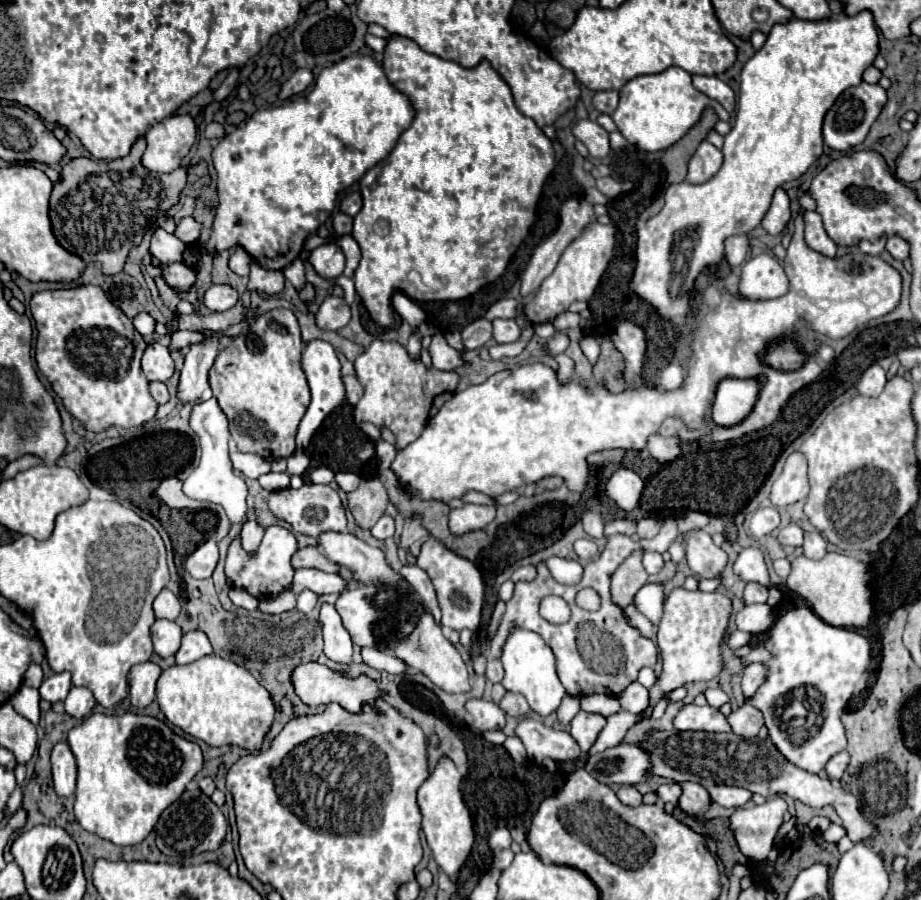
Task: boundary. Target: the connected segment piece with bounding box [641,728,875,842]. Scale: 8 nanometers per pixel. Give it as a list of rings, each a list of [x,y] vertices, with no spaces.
[[[651,730],[641,742],[641,748],[649,754],[651,768],[649,774],[667,778],[671,782],[683,784],[683,782],[697,782],[701,786],[713,786],[713,784],[727,784],[727,786],[741,786],[751,792],[757,792],[765,798],[787,794],[807,806],[821,808],[821,806],[833,806],[843,820],[843,826],[847,830],[847,836],[853,842],[869,842],[869,838],[875,834],[875,828],[869,826],[869,822],[859,812],[859,802],[851,792],[845,792],[843,788],[835,788],[829,780],[819,778],[817,774],[805,772],[797,766],[793,766],[781,752],[775,748],[775,744],[767,738],[749,738],[743,740],[735,734],[725,732],[679,732],[679,730]]]

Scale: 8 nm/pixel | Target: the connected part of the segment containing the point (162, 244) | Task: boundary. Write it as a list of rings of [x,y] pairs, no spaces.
[[[155,228],[151,236],[151,254],[161,260],[161,264],[177,262],[183,258],[185,244],[177,240],[173,234],[167,234],[163,228]]]

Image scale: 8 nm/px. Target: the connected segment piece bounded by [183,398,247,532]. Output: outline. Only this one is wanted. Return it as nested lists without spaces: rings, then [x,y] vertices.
[[[209,398],[209,400],[197,402],[193,406],[193,412],[191,412],[191,428],[197,434],[201,457],[199,464],[185,478],[183,492],[189,498],[195,498],[195,500],[207,500],[207,502],[221,504],[225,508],[229,520],[231,520],[231,528],[235,532],[239,532],[241,520],[243,520],[243,516],[247,512],[247,504],[245,504],[247,486],[245,486],[243,478],[239,478],[239,476],[233,474],[231,460],[229,460],[229,452],[227,452],[227,442],[229,442],[227,416],[219,408],[217,398]]]

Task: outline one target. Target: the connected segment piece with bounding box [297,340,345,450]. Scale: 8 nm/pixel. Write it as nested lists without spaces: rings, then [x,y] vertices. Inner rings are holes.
[[[325,340],[307,342],[305,350],[303,350],[301,364],[303,364],[303,370],[305,370],[307,380],[309,380],[311,404],[309,404],[305,416],[303,416],[301,424],[299,424],[299,430],[297,430],[297,450],[303,450],[303,448],[309,446],[309,440],[315,434],[315,430],[321,426],[321,422],[333,410],[337,410],[343,404],[343,398],[345,398],[345,388],[343,388],[343,382],[341,382],[341,364],[339,364],[337,352],[333,350],[333,346],[329,342],[325,342]]]

